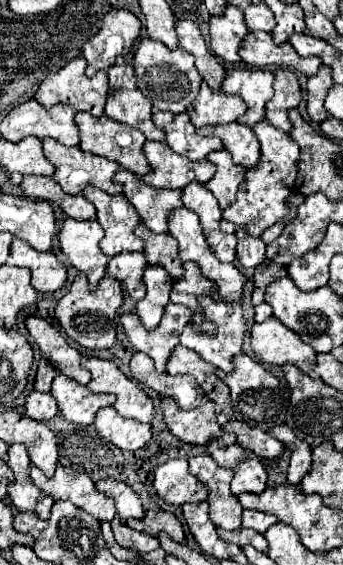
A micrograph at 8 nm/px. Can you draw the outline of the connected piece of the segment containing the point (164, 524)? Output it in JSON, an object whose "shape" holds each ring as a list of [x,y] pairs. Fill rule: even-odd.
{"shape":[[[146,511],[146,515],[142,519],[128,519],[126,525],[140,533],[152,535],[152,537],[156,537],[160,531],[164,531],[174,541],[184,539],[184,527],[182,527],[180,519],[168,511]]]}

